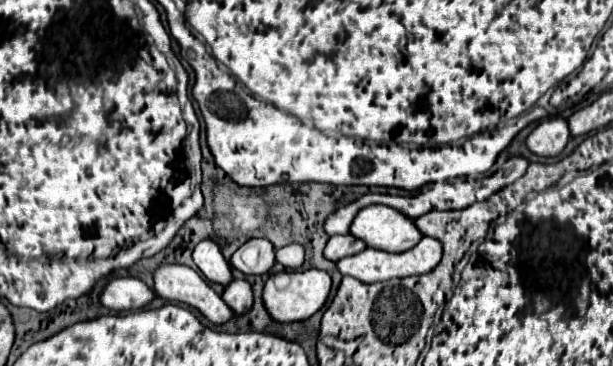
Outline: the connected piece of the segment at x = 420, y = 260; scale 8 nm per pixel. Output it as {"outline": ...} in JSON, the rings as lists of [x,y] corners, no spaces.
{"outline":[[[422,238],[414,248],[402,252],[402,254],[386,254],[384,250],[374,250],[374,248],[366,248],[356,256],[350,258],[342,258],[336,268],[342,276],[352,276],[364,284],[374,284],[374,282],[384,282],[384,280],[392,280],[392,278],[406,278],[406,276],[418,276],[418,274],[426,274],[430,270],[434,270],[434,266],[440,262],[442,258],[442,244],[434,238]]]}

